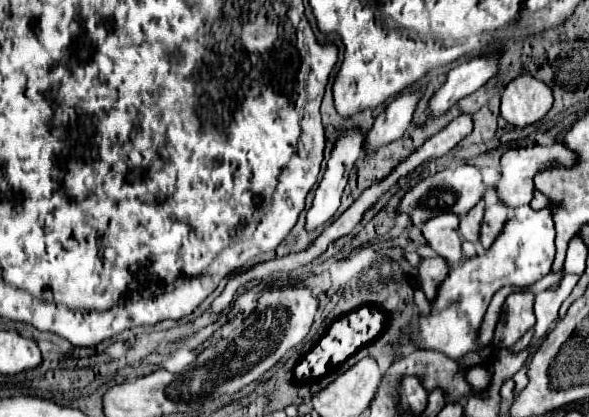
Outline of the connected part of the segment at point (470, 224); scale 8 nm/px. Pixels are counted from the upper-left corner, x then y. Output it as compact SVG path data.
M479 201L465 217L461 217L459 233L463 235L463 239L471 241L473 245L479 245L479 227L481 227L481 219L483 219L483 201Z

